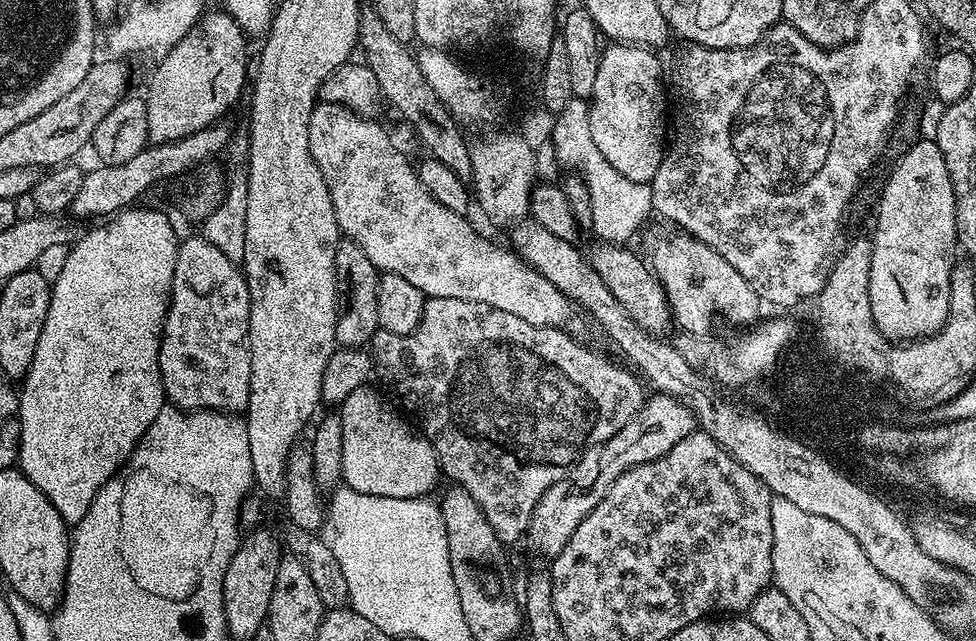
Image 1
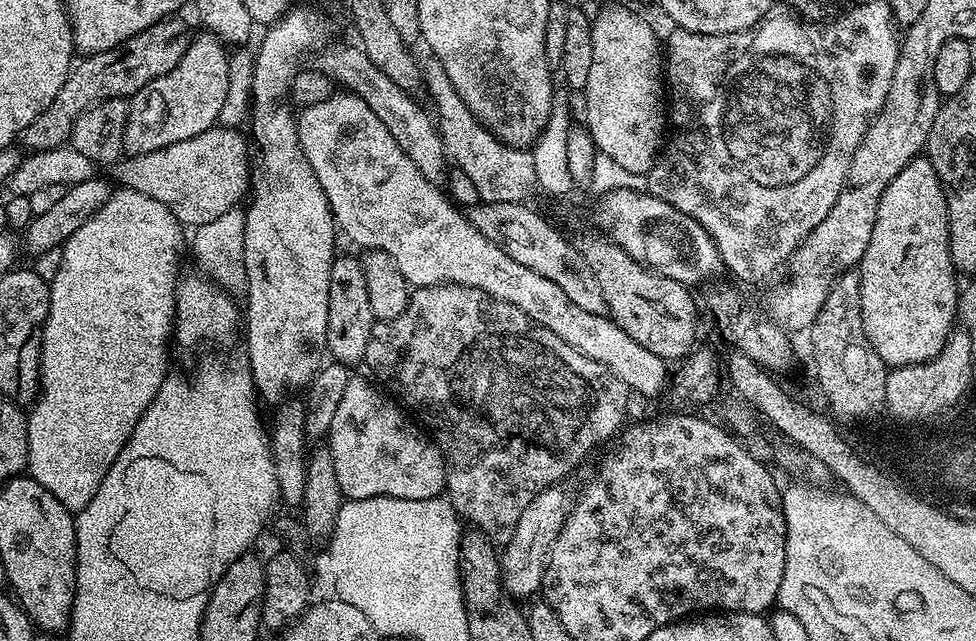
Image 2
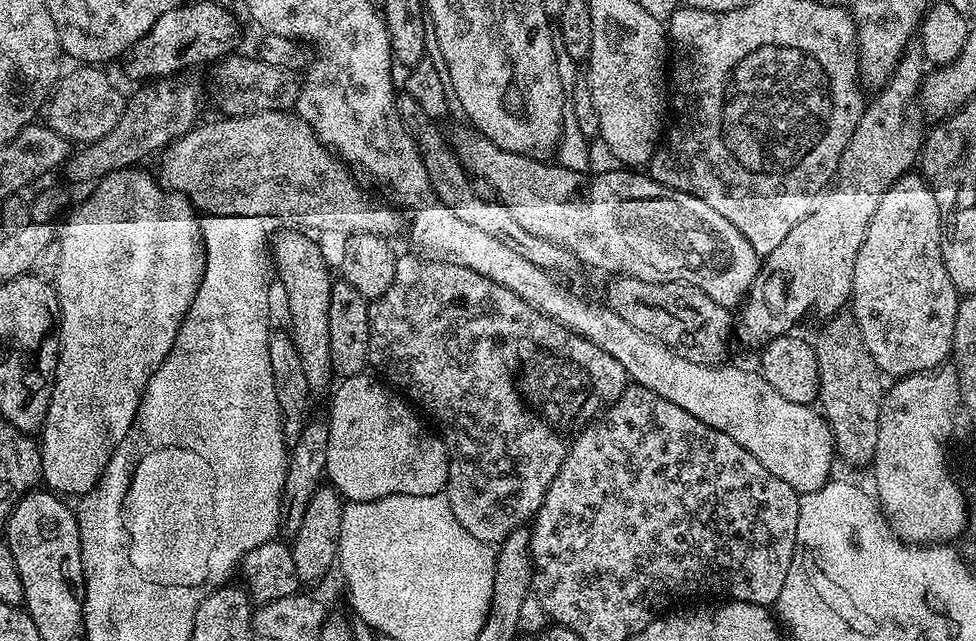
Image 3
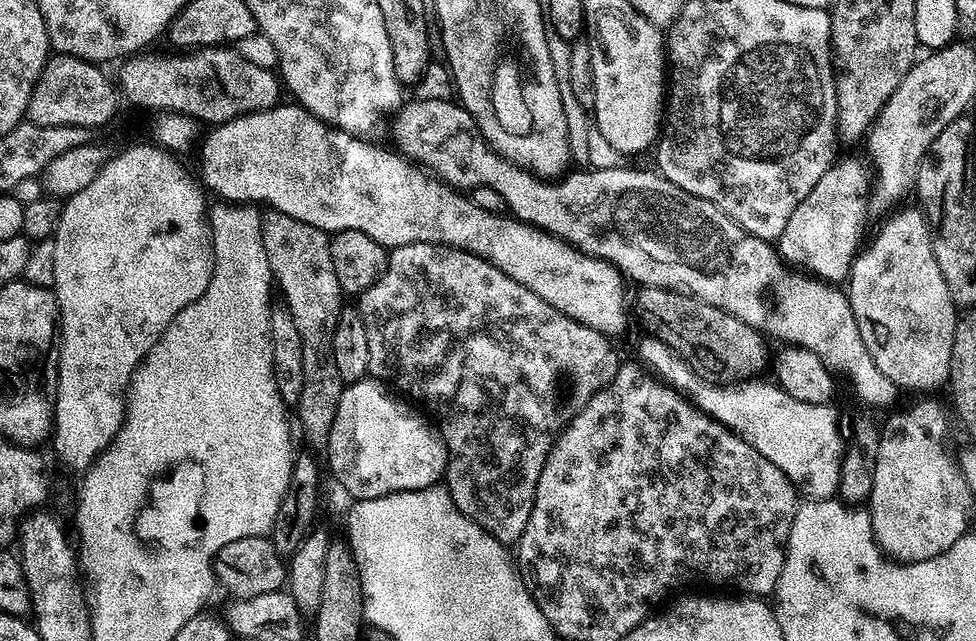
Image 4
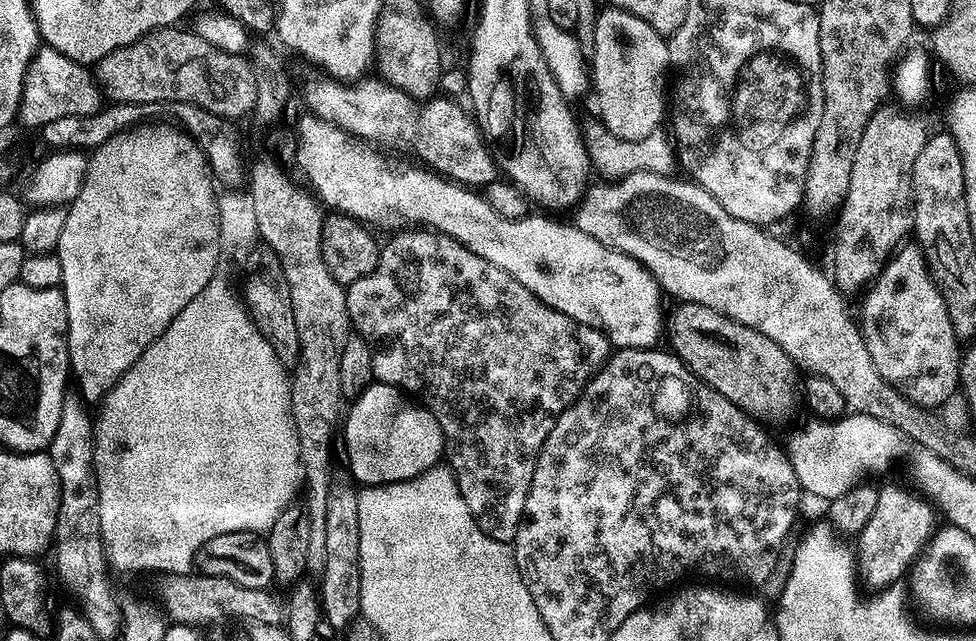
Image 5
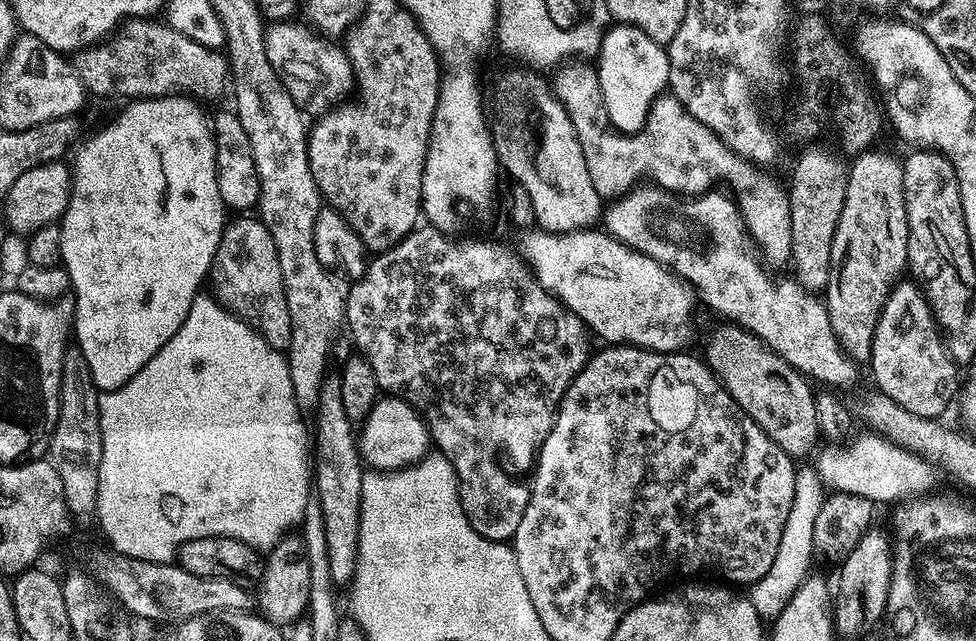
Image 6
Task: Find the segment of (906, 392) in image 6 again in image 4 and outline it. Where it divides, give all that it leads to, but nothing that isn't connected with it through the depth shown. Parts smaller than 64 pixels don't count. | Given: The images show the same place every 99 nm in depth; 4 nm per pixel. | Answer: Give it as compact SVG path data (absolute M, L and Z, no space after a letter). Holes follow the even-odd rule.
M905 207L887 217L868 249L857 255L846 281L846 295L854 310L858 330L862 330L862 342L874 358L874 366L896 384L897 389L916 394L932 394L935 388L944 388L950 374L950 350L954 350L954 330L958 319L956 303L950 298L946 278L938 270L938 258L934 258L932 230L928 219L919 207Z

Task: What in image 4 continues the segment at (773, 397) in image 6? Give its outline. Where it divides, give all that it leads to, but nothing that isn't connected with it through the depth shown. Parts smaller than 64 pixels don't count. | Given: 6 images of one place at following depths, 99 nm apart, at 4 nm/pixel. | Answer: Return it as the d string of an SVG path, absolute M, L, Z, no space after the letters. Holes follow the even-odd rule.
M644 286L639 291L634 296L634 308L640 311L640 320L648 327L647 331L670 346L698 375L725 386L761 375L768 360L766 340L756 329L746 326L746 322L671 288Z

